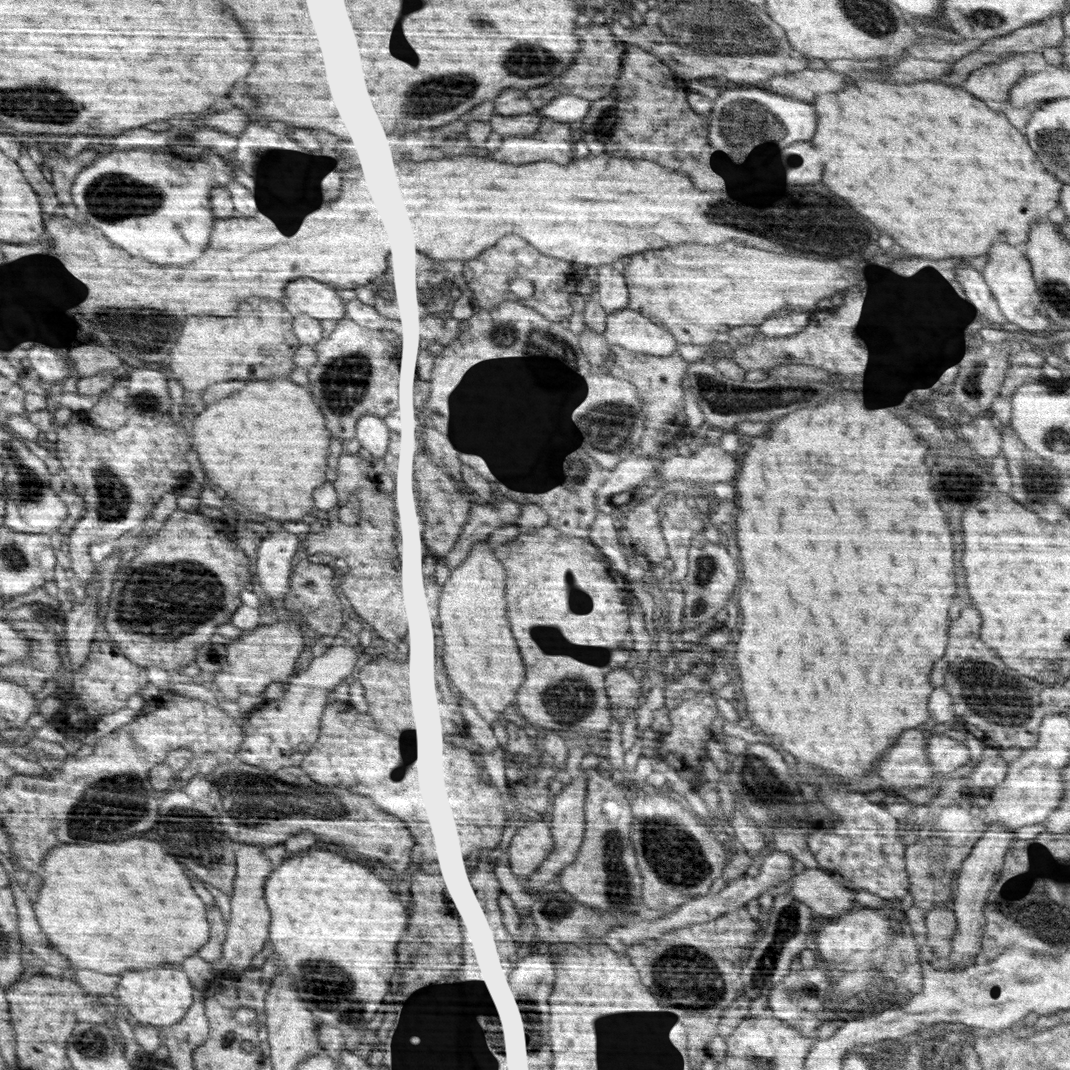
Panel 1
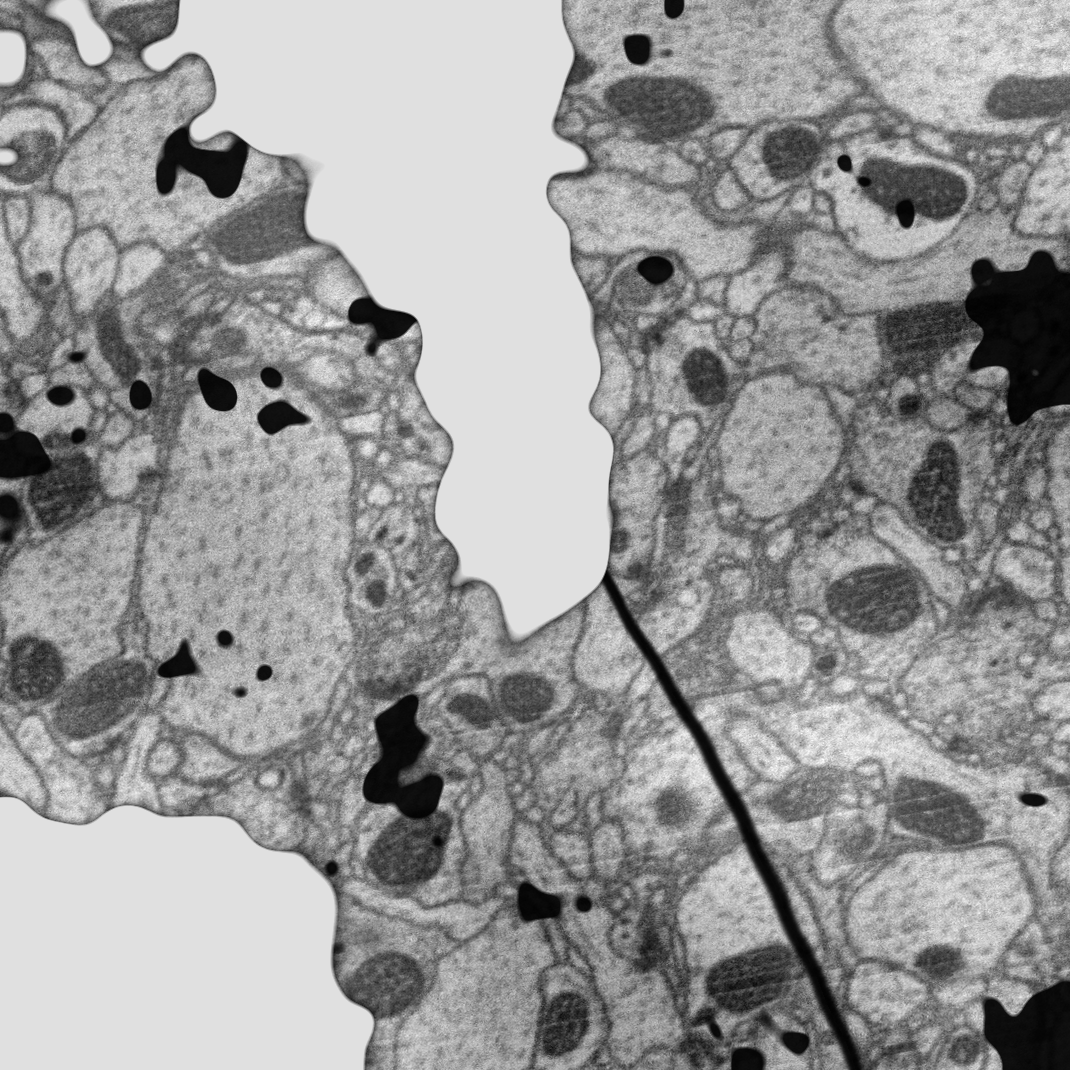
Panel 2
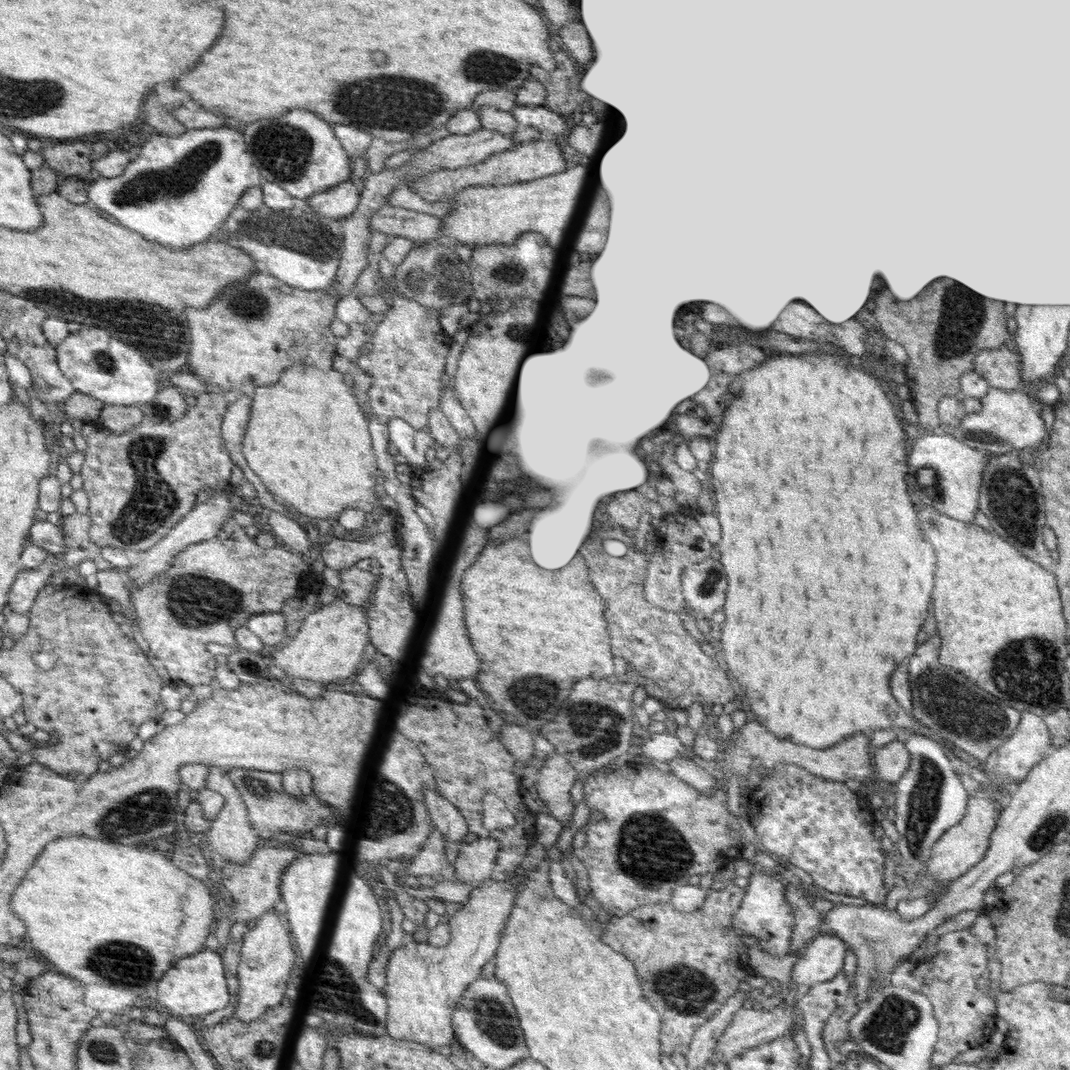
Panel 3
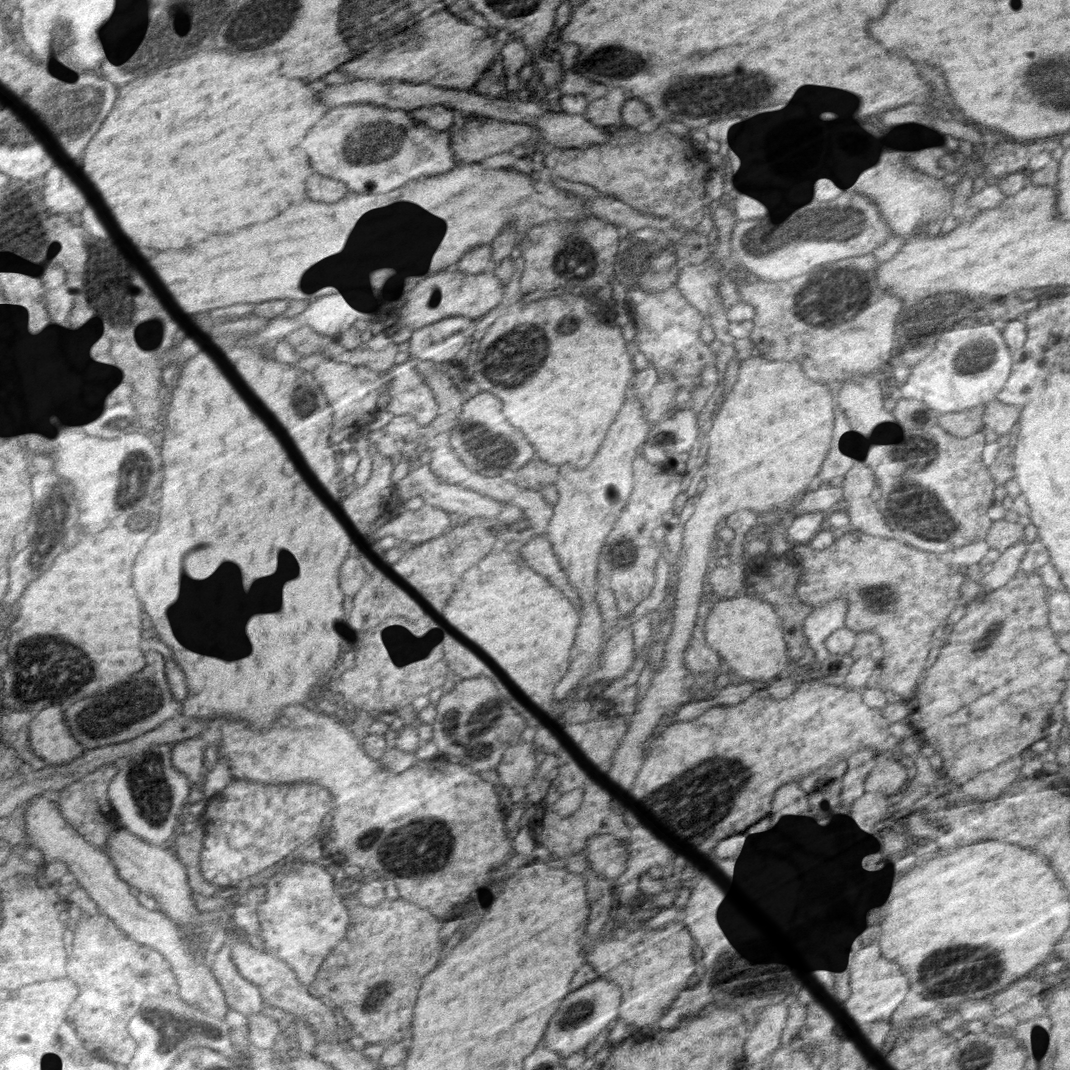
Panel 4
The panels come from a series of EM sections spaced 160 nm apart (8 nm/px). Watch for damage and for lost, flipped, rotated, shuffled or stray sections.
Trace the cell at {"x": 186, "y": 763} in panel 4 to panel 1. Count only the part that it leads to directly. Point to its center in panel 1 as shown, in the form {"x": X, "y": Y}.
{"x": 944, "y": 754}

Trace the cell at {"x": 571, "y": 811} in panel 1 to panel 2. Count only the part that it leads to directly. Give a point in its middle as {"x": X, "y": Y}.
{"x": 637, "y": 998}

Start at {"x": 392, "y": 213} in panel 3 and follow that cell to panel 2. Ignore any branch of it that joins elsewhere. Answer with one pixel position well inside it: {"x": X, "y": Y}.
{"x": 761, "y": 212}

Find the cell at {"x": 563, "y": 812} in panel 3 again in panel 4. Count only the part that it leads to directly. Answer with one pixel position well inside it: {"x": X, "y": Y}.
{"x": 516, "y": 768}

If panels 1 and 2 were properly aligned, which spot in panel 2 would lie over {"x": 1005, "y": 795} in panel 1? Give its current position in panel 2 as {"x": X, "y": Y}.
{"x": 79, "y": 796}

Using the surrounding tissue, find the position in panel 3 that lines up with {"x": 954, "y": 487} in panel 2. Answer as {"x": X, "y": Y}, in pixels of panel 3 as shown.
{"x": 120, "y": 488}

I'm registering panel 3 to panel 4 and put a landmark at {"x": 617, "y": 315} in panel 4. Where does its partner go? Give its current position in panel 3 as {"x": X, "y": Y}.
{"x": 470, "y": 318}

